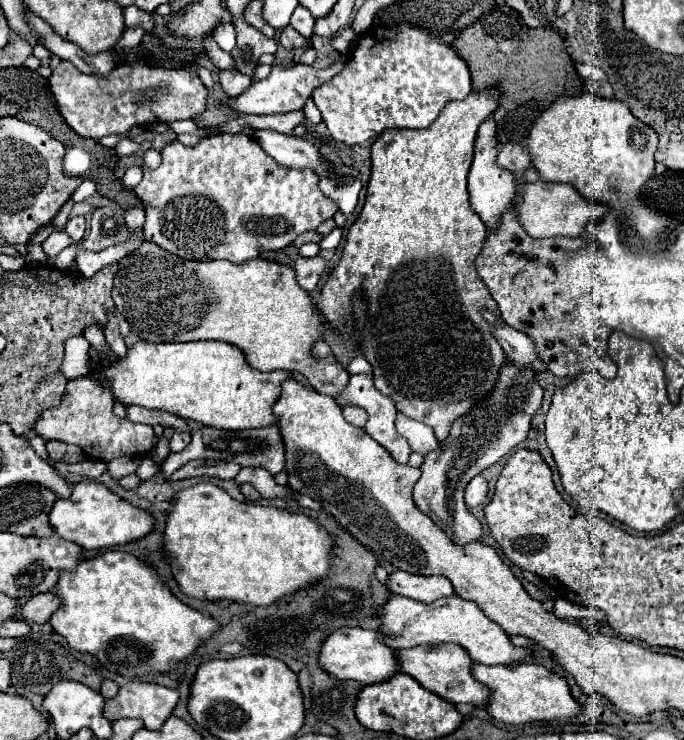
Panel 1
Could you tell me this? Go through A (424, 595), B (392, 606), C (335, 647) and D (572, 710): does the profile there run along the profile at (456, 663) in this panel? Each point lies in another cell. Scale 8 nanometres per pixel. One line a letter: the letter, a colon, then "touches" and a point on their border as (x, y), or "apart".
A: apart
B: touches (441, 644)
C: touches (399, 660)
D: touches (481, 682)

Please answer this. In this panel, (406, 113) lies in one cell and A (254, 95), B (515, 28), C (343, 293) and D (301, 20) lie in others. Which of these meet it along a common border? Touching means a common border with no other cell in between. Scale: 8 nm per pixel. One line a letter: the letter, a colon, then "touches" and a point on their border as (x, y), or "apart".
A: touches (323, 83)
B: touches (466, 63)
C: touches (426, 126)
D: apart

